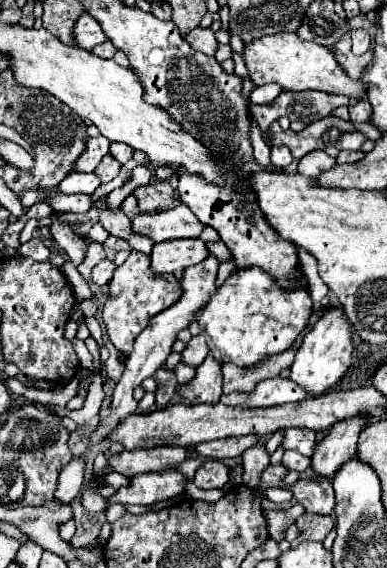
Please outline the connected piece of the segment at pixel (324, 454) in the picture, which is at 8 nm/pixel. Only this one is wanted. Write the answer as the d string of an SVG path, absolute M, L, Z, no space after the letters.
M342 420L334 424L328 436L316 444L312 454L312 472L320 478L334 478L334 474L356 456L358 434L366 420Z

